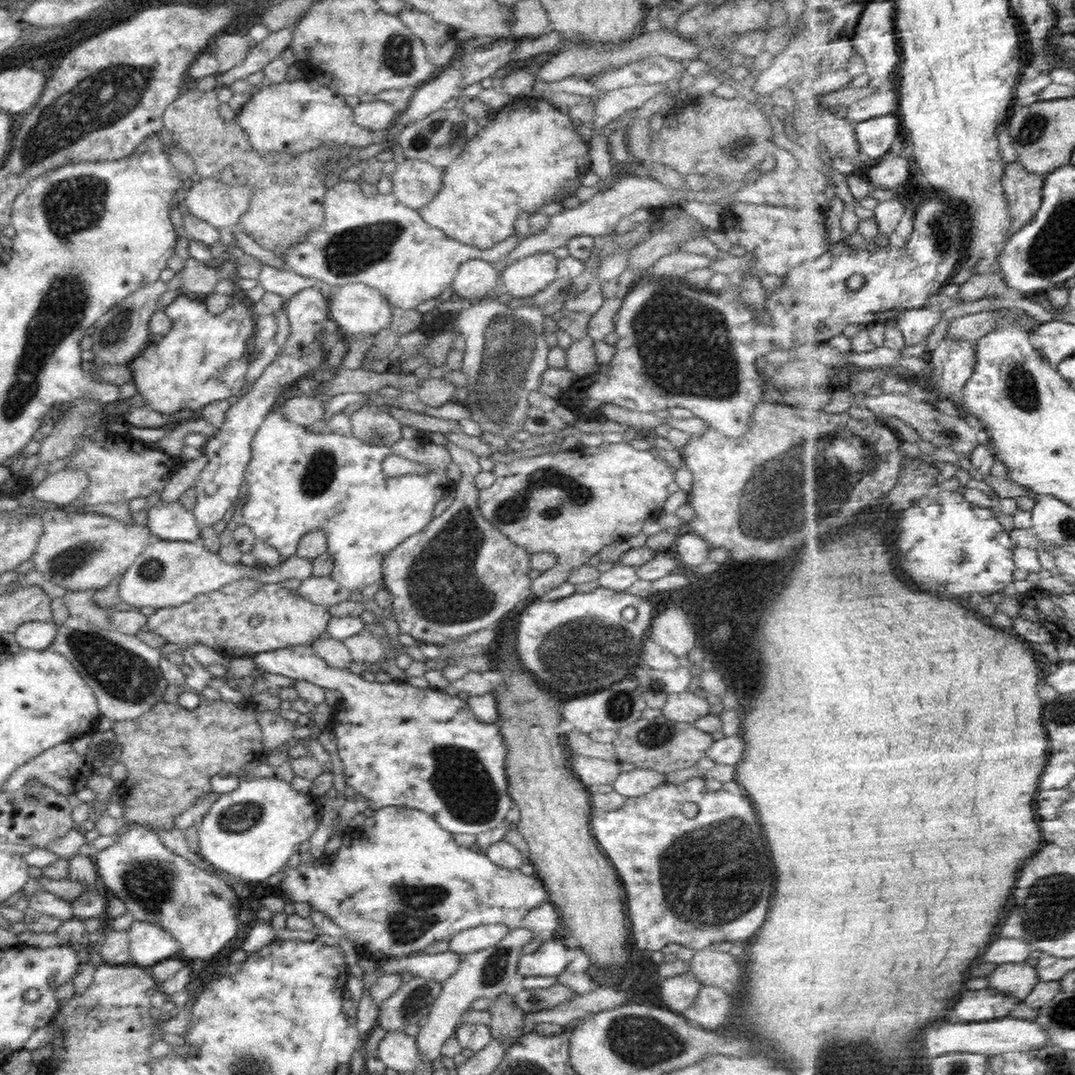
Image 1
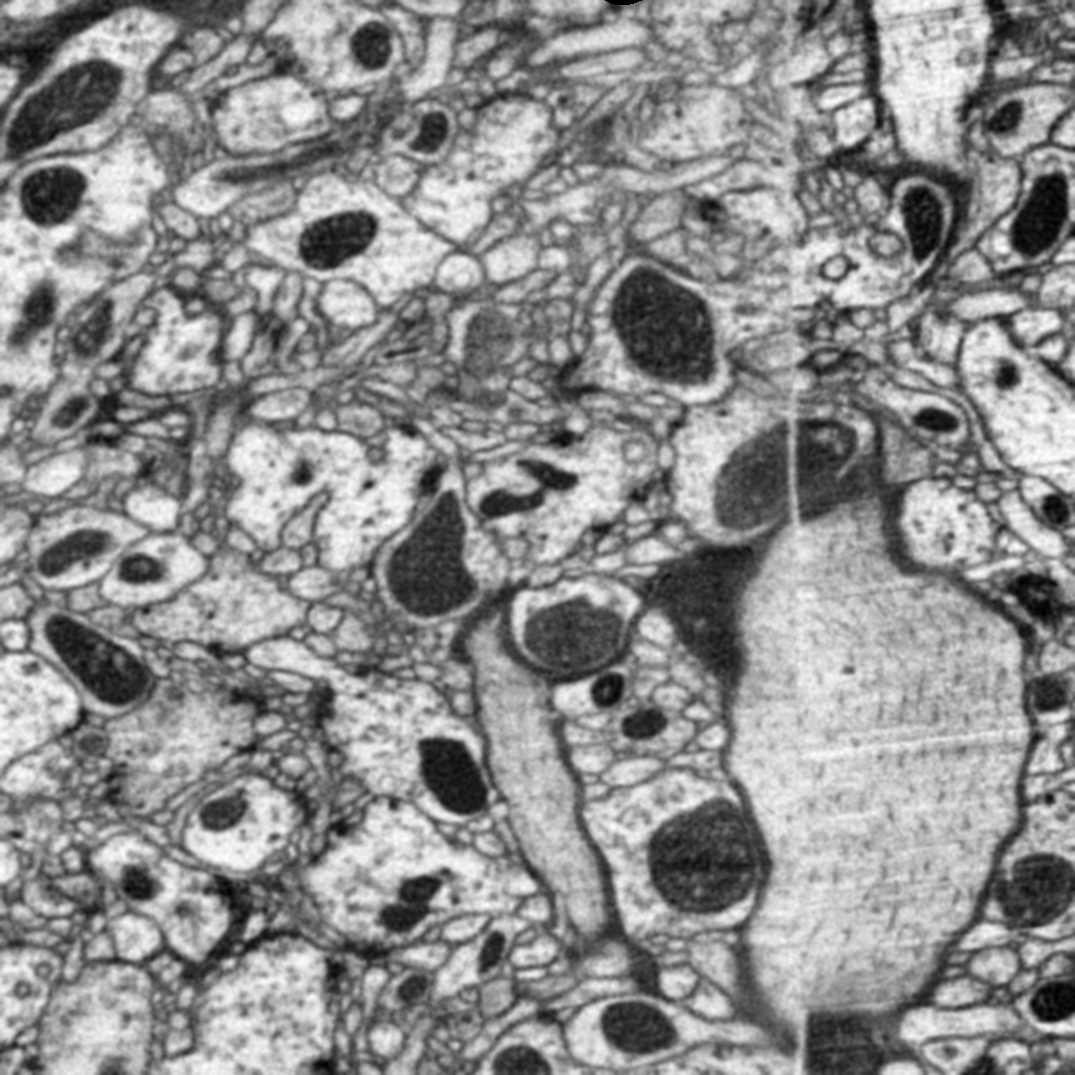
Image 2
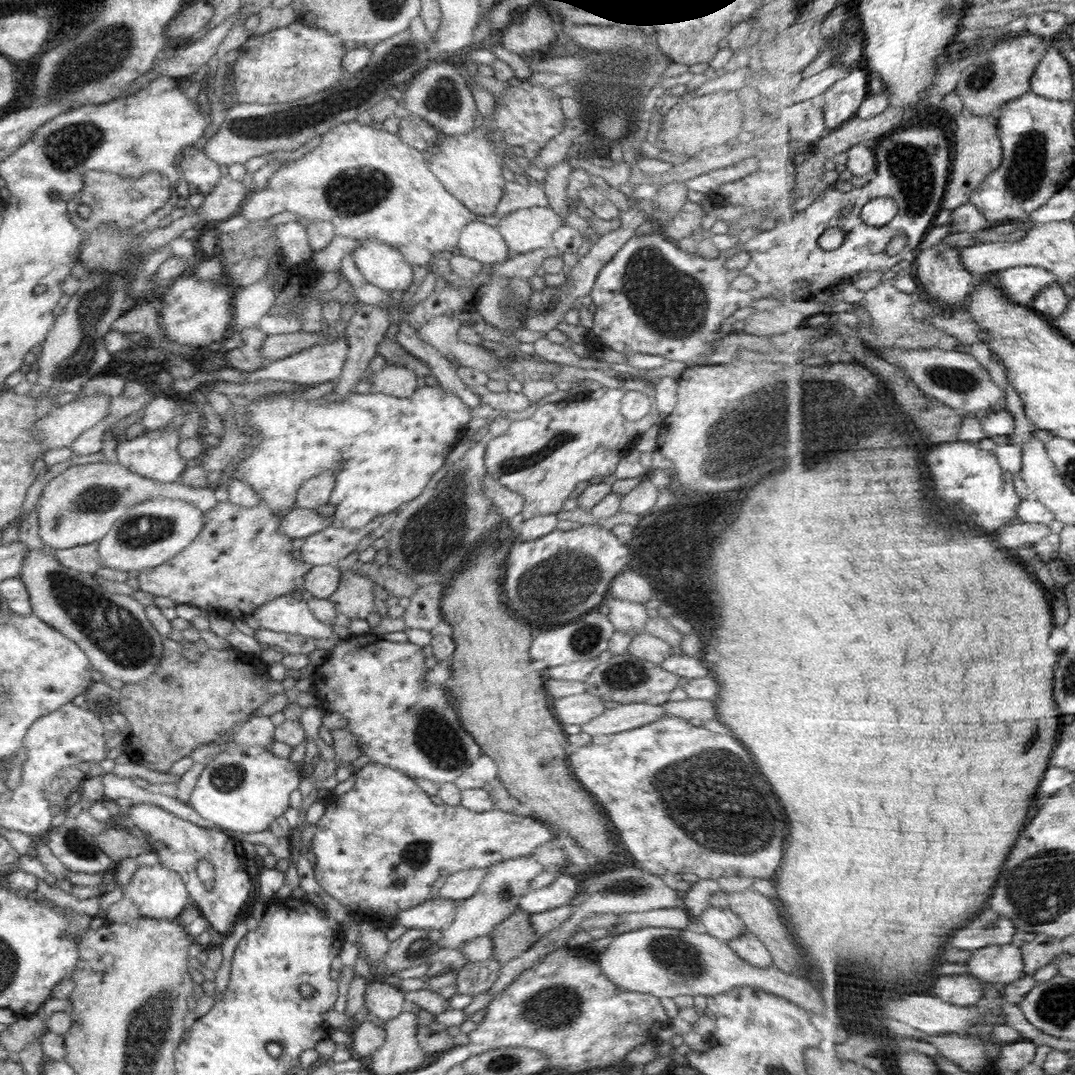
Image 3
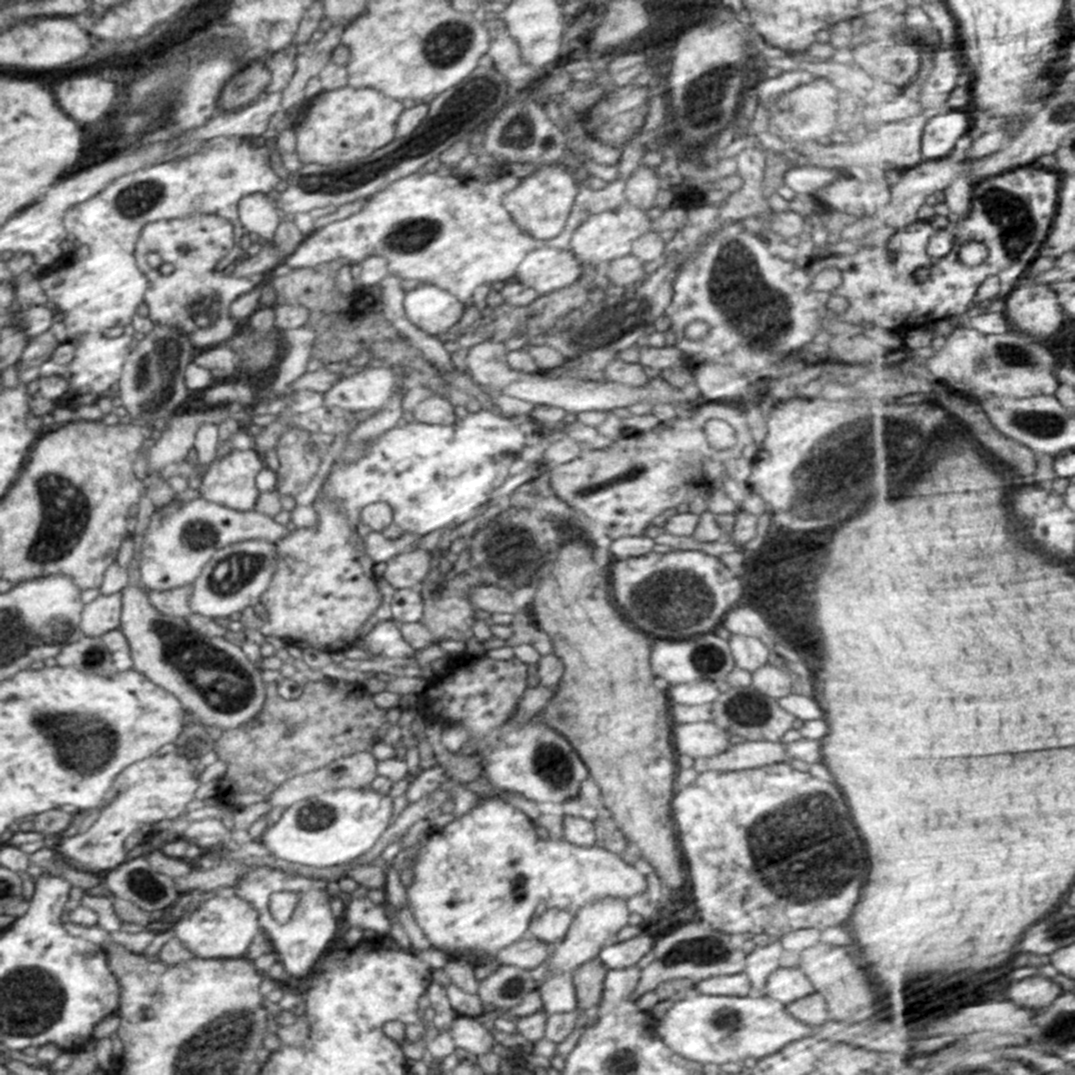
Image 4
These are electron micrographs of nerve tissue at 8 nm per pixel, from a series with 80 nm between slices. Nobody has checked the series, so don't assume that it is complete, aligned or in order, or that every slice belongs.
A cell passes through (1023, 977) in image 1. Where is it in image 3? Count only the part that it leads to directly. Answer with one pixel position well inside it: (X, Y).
(1001, 965)

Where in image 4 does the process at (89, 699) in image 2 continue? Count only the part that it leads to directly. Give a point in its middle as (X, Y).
(212, 679)

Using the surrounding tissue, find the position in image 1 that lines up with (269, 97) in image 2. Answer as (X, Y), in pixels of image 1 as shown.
(291, 105)

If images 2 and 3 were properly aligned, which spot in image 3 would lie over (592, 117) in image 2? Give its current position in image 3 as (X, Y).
(602, 115)

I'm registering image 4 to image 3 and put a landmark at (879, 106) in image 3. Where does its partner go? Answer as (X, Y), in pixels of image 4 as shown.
(980, 151)

